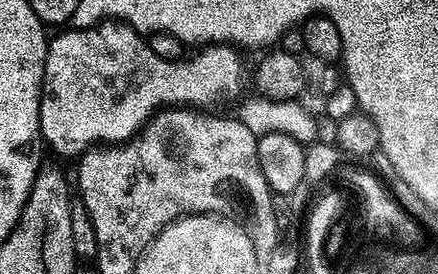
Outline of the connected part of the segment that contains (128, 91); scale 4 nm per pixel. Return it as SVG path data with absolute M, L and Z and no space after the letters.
M99 22L93 28L71 27L69 31L60 33L55 40L53 37L46 45L46 69L42 79L42 105L38 115L38 131L41 139L44 144L46 140L47 146L58 156L78 158L91 146L117 146L125 141L132 140L146 127L152 116L163 111L167 106L189 106L194 110L210 110L213 109L210 108L213 104L226 104L229 100L234 100L241 94L242 79L245 76L247 79L248 76L248 70L246 74L246 68L242 65L243 53L237 47L229 44L208 44L191 51L194 53L190 57L187 55L185 58L166 60L159 54L154 53L140 33L125 22Z

